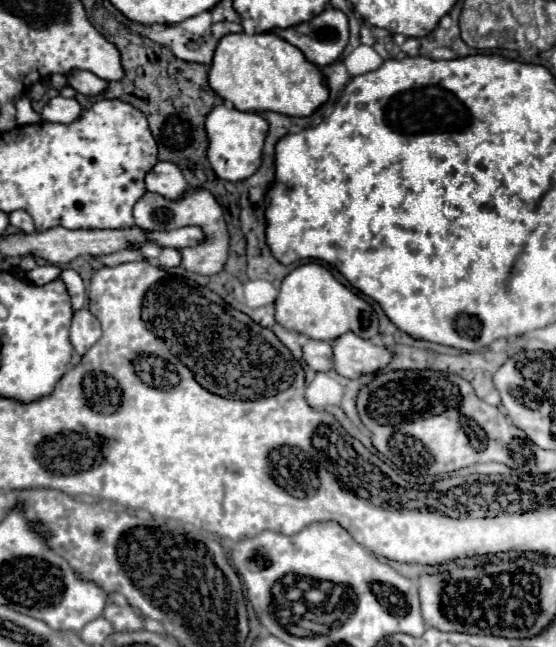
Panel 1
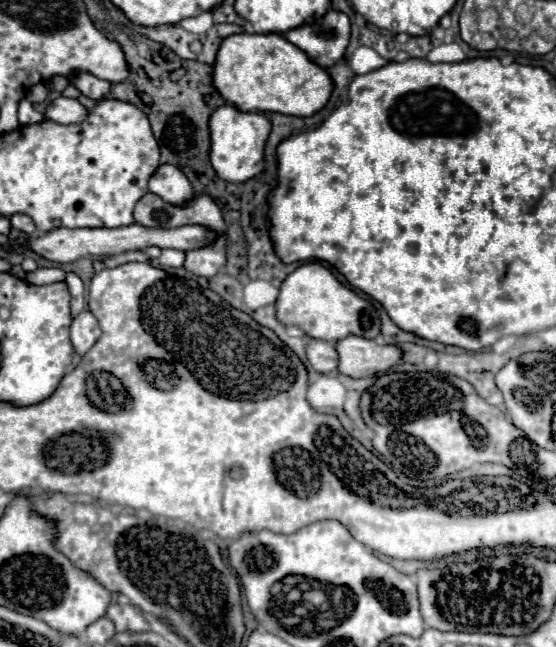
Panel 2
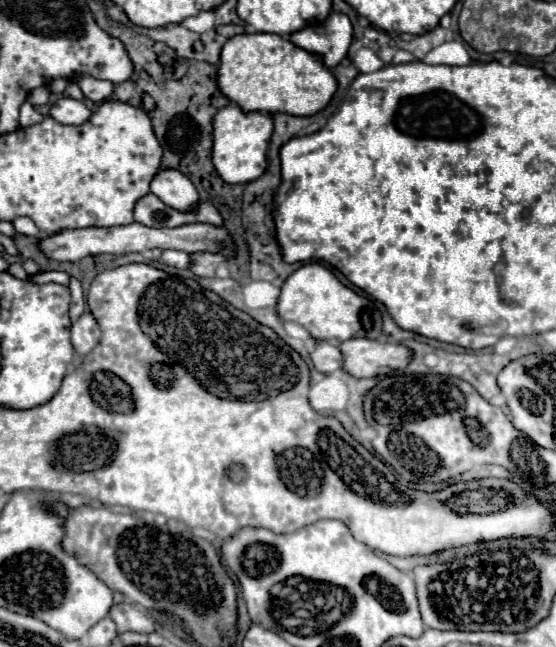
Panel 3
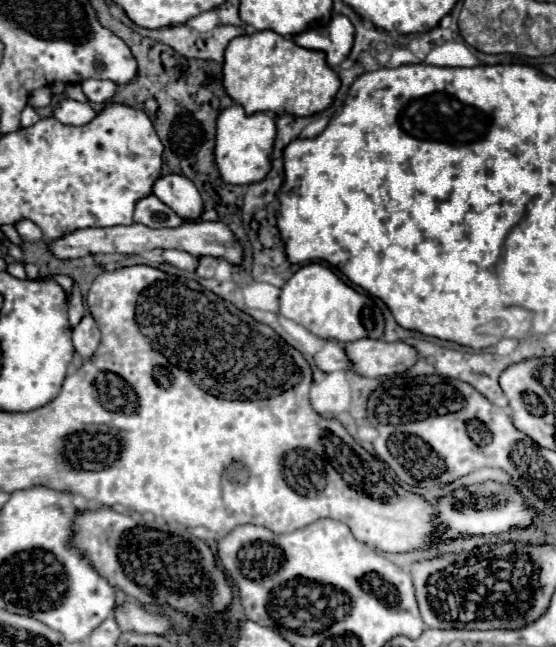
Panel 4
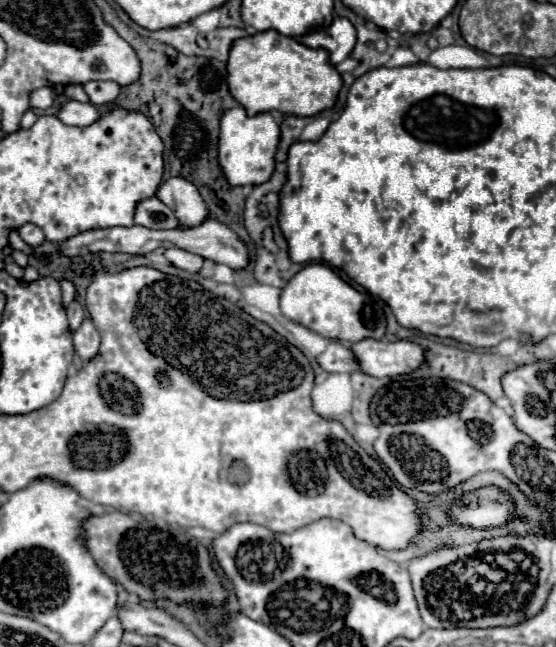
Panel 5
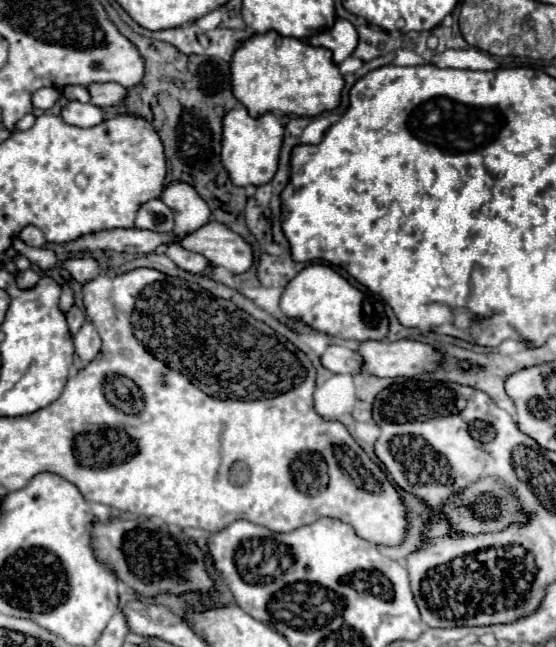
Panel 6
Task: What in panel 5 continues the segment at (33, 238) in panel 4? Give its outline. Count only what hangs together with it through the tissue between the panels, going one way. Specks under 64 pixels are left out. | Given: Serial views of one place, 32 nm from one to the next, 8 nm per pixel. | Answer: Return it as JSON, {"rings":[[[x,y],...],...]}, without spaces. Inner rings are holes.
{"rings":[[[24,224],[20,230],[18,230],[20,238],[28,244],[28,246],[40,246],[44,242],[44,232],[34,226],[34,224]]]}

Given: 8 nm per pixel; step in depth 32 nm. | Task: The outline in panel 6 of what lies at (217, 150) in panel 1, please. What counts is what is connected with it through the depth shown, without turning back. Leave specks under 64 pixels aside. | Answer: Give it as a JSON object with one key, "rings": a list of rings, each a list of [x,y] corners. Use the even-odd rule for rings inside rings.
{"rings":[[[244,106],[234,108],[228,116],[224,116],[224,148],[220,156],[224,160],[224,168],[228,168],[228,174],[232,176],[232,184],[262,186],[274,178],[284,140],[284,124],[284,116],[272,112],[252,118]]]}

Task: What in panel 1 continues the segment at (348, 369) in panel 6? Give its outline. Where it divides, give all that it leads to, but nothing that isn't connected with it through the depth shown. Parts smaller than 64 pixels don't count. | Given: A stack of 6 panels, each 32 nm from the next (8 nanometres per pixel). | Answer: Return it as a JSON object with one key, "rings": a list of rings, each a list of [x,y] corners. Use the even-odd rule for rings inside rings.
{"rings":[[[308,340],[304,344],[304,360],[316,372],[328,372],[334,366],[332,344],[322,340]]]}

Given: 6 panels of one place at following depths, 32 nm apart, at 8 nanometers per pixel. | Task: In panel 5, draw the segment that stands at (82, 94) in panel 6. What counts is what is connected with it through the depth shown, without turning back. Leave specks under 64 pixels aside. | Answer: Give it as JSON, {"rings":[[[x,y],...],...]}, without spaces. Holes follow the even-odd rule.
{"rings":[[[70,84],[64,88],[64,96],[70,100],[78,100],[78,102],[88,102],[88,94],[84,92],[84,88],[80,84]]]}

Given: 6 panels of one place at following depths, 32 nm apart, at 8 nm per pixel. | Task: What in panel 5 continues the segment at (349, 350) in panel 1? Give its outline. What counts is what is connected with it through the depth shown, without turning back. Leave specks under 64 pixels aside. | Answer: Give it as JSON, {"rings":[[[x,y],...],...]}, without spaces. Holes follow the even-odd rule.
{"rings":[[[360,340],[352,348],[354,356],[360,360],[360,372],[376,378],[412,374],[426,364],[426,348],[408,342],[386,342],[386,340]]]}

